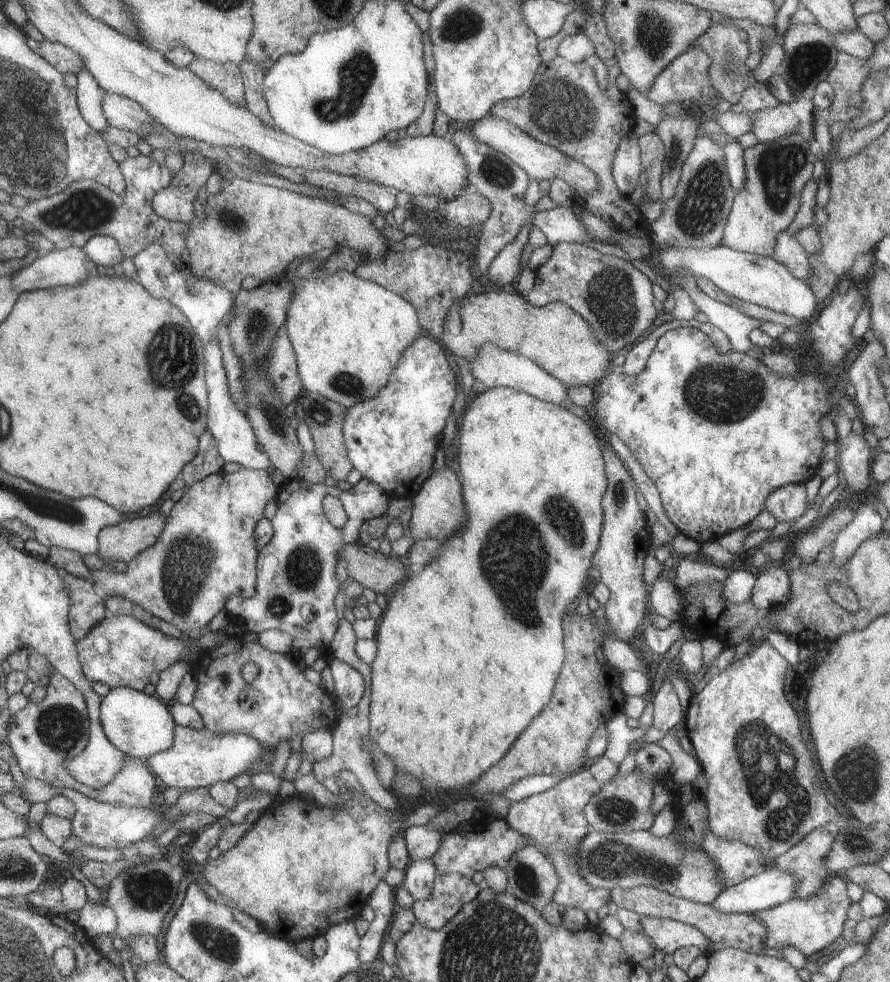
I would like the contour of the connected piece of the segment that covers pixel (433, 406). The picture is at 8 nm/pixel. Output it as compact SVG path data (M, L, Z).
M428 334L420 335L403 353L389 383L373 399L346 409L343 435L347 446L347 455L363 478L378 483L392 497L413 498L425 480L432 475L434 454L442 440L442 430L448 416L452 414L452 404L456 398L456 380L442 346Z

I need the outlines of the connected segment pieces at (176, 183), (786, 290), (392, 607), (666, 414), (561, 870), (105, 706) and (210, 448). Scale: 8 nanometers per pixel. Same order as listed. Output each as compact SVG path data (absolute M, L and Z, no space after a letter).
M185 154L182 169L173 176L168 187L158 191L153 200L154 210L168 220L192 223L194 202L198 192L214 174L211 161L198 154Z
M718 245L707 249L679 249L678 247L663 247L660 249L659 261L663 269L671 276L669 280L677 280L678 273L690 273L694 278L707 278L723 290L731 298L736 297L741 301L754 303L761 307L784 313L796 318L798 321L810 321L816 309L816 295L812 289L802 280L792 276L789 268L777 263L772 257L761 257L754 253L743 253L728 247Z
M492 387L486 392L474 395L465 406L460 436L456 437L454 448L458 454L454 464L462 476L463 497L467 508L467 522L456 535L443 541L443 550L430 564L418 574L400 584L387 607L383 610L377 625L377 653L371 666L369 736L377 744L379 753L391 757L397 770L416 777L426 792L438 798L444 792L454 792L470 786L490 767L500 763L520 738L522 731L528 728L534 717L543 711L553 696L556 678L561 674L564 664L565 632L562 632L562 616L568 610L568 604L574 598L584 594L588 570L592 566L593 556L600 546L602 526L602 494L605 494L606 466L602 460L602 450L598 448L598 438L584 419L576 418L572 412L560 405L541 401L530 393L510 387Z
M854 285L850 286L849 291L844 296L840 295L836 290L832 297L834 300L830 302L830 305L820 312L820 316L814 322L811 320L809 323L806 339L810 339L809 346L812 347L810 353L815 355L816 358L804 357L795 360L804 364L801 369L798 368L799 373L797 376L799 378L774 372L768 365L764 364L763 360L753 356L752 352L743 353L732 350L727 353L718 352L718 348L706 333L692 327L680 326L666 331L658 339L657 346L654 347L652 354L649 356L646 368L638 376L631 377L624 373L615 374L610 370L605 378L602 377L602 380L596 386L592 386L598 388L598 396L595 398L597 404L594 404L596 414L594 414L593 418L596 426L600 428L601 433L608 431L619 436L630 447L638 462L644 467L650 480L654 482L659 490L665 513L684 536L693 538L700 544L716 541L727 532L749 525L762 512L766 497L773 490L787 484L805 484L816 476L818 467L823 460L823 450L826 444L821 419L832 410L830 400L828 400L830 392L826 394L826 390L830 390L830 384L826 382L826 376L820 372L820 368L843 368L845 370L846 356L856 346L856 338L852 336L852 326L854 326L854 320L858 318L860 310L864 306L864 295L860 294L860 291Z
M586 768L564 777L544 792L533 794L519 801L511 801L508 814L504 818L510 827L527 838L528 844L542 850L552 863L559 878L553 901L562 905L564 909L580 908L584 912L600 910L612 899L611 891L592 888L581 877L578 858L576 858L578 853L575 852L575 848L579 848L579 842L585 838L586 828L588 828L584 814L582 814L582 806L588 804L603 786L604 784Z
M116 687L102 698L100 722L108 740L122 749L128 757L145 760L153 754L165 751L172 746L176 726L168 705L156 695L147 695L128 687Z
M210 431L200 436L200 448L197 456L182 471L186 484L191 485L207 476L220 472L225 460L217 451L216 439Z

